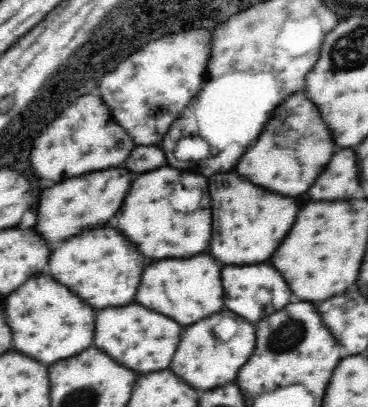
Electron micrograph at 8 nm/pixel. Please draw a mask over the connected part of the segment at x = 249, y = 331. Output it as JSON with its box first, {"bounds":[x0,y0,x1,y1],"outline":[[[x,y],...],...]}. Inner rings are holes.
{"bounds":[170,311,256,391],"outline":[[[222,311],[204,321],[194,323],[182,331],[178,349],[170,363],[170,371],[174,375],[182,377],[196,391],[222,387],[236,379],[238,369],[248,361],[248,357],[254,351],[254,345],[256,345],[254,325],[250,325],[248,321],[242,321],[242,317],[234,317],[234,313],[230,313],[230,311]],[[232,323],[236,323],[234,337],[230,337],[230,331],[228,331]]]}

